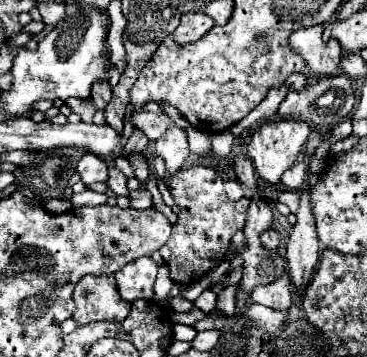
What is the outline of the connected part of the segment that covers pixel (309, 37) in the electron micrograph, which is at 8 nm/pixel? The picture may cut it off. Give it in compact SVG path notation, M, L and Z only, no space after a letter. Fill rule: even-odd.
M323 26L295 30L289 36L291 50L301 56L317 76L337 76L341 74L339 44L335 44L335 40L323 44L321 34Z

